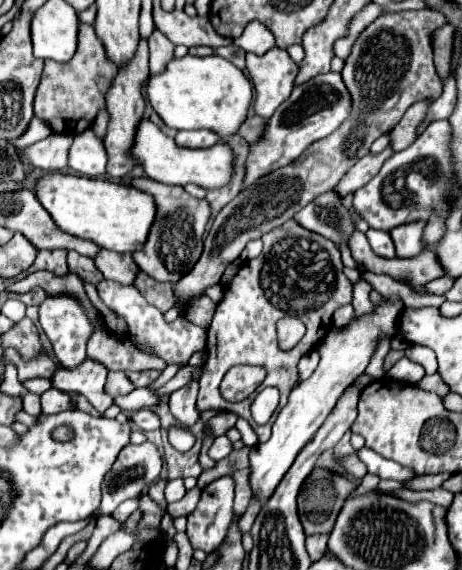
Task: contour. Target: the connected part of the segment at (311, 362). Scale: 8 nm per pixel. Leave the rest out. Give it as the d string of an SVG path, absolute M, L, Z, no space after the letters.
M311 350L309 354L305 354L301 360L299 360L299 380L297 382L303 382L305 378L309 378L311 374L313 374L313 368L317 366L317 360L319 360L319 356L317 356L317 350Z

